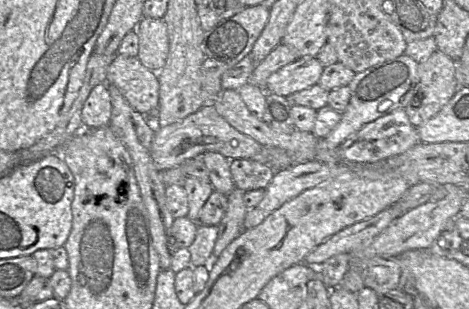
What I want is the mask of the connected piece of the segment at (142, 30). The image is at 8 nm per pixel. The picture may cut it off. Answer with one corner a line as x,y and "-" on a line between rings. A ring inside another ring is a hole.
143,17
136,27
139,37
138,59
153,72
160,72
169,53
169,37
163,19

